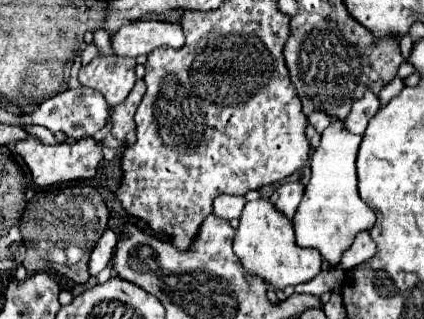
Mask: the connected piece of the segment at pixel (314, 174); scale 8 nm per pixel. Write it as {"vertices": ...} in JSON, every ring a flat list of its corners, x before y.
{"vertices":[[339,119,323,131,321,143,311,157,311,179,293,217,297,245,317,249,329,265,339,265,343,251,349,249,355,235,363,229,371,229,375,223,375,211,359,199,357,191,355,159,359,143,361,135,347,131]]}

